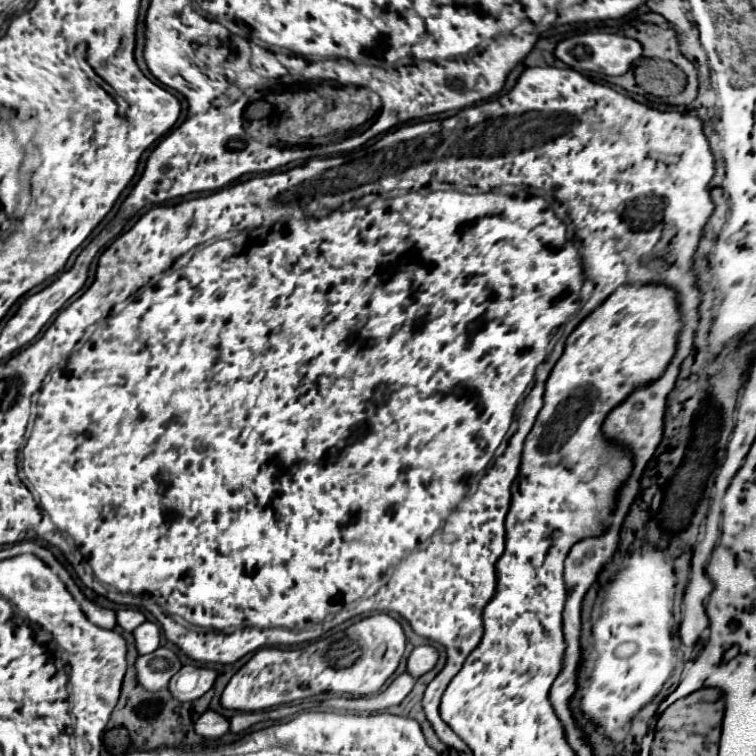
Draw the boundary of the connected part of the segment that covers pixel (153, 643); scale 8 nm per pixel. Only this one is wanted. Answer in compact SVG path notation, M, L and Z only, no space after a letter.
M143 622L143 626L135 628L135 642L137 642L137 652L151 654L153 650L159 648L159 628L153 622Z

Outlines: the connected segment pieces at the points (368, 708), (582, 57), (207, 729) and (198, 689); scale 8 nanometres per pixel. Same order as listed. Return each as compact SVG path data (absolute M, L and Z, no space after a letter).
M403 672L403 674L395 676L393 682L383 692L379 692L375 696L365 696L365 698L335 698L335 700L327 700L327 708L357 712L357 714L385 710L385 708L397 706L413 690L413 684L415 684L415 678L409 672Z
M585 32L585 34L577 34L571 38L561 40L555 46L555 56L567 64L569 68L577 70L577 72L601 72L607 76L621 76L625 74L631 64L641 58L641 44L633 38L621 36L621 34L603 34L603 32Z
M207 710L197 722L195 722L195 732L203 738L219 738L229 730L229 720L215 710Z
M187 665L173 676L168 688L179 702L191 702L201 698L213 686L215 678L217 672L213 668Z

